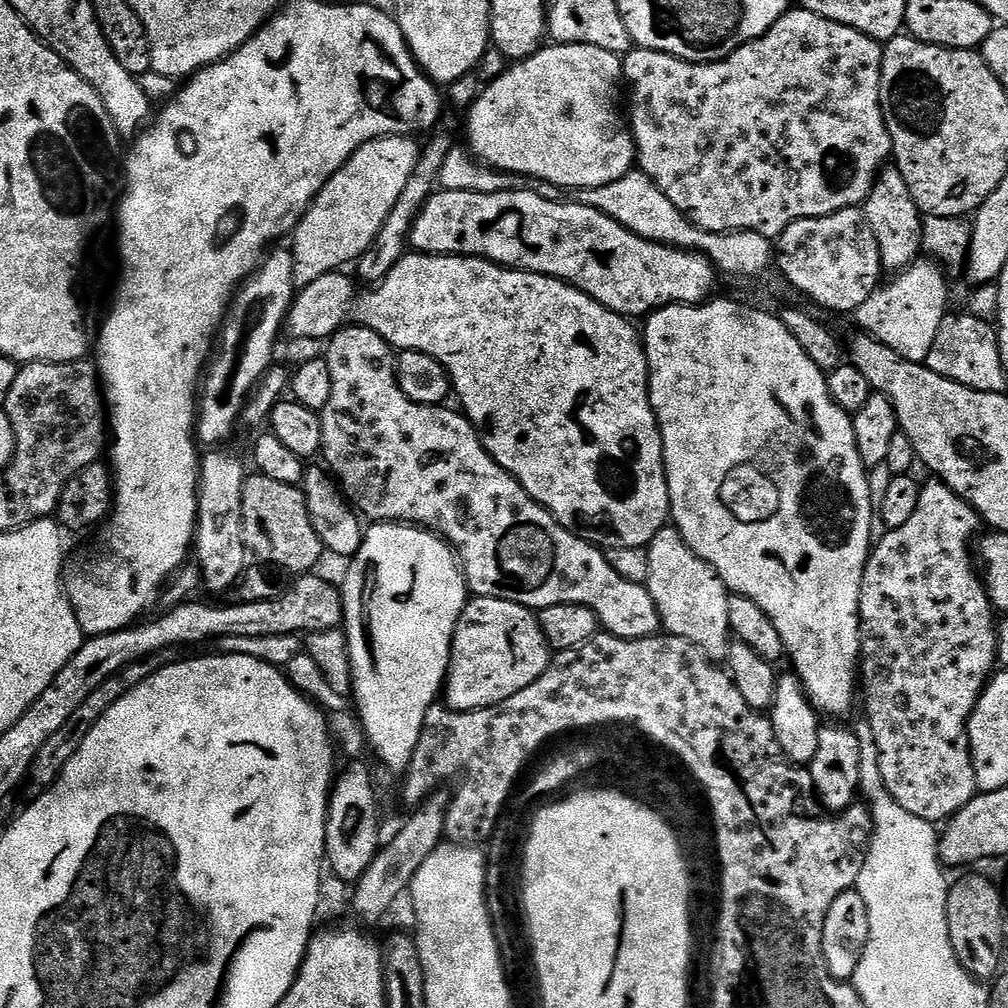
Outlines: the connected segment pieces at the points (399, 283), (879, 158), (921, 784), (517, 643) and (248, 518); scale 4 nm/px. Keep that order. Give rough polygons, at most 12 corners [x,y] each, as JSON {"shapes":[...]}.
{"shapes":[[[409,251],[286,332],[430,354],[566,530],[672,503],[642,332],[573,284]],[[793,7],[623,57],[636,164],[707,232],[860,208],[884,49]],[[935,478],[864,563],[886,790],[947,822],[998,664],[980,515]],[[472,596],[442,700],[501,704],[548,669],[537,613]],[[261,474],[242,490],[257,561],[311,573],[326,549],[303,491]]]}

